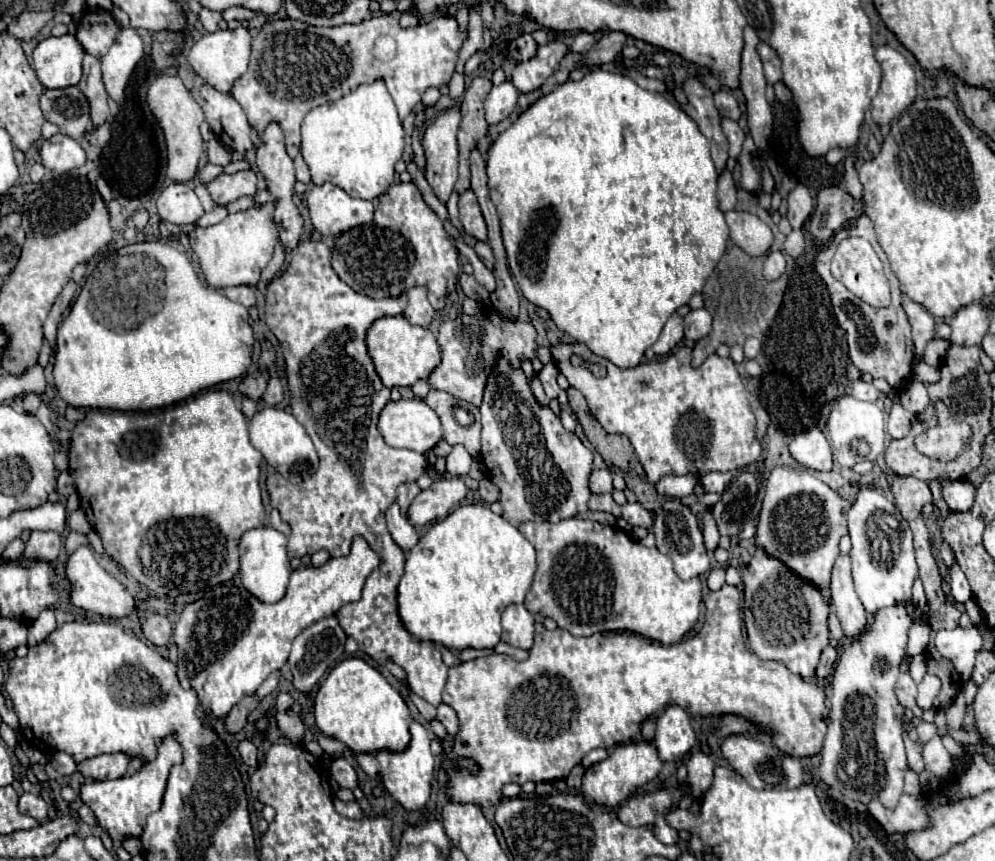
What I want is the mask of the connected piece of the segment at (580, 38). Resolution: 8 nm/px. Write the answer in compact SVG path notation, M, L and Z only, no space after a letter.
M578 31L578 33L576 33L576 37L574 37L574 41L572 41L572 45L570 45L570 49L572 49L572 53L584 55L584 53L588 53L588 51L592 49L594 41L596 41L596 39L594 39L594 35L592 35L592 33Z

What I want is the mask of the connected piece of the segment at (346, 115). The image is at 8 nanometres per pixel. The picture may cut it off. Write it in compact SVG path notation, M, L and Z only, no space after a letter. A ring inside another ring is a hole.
M374 79L372 83L358 85L354 91L340 97L338 101L312 109L302 121L300 151L310 169L314 185L334 183L336 187L350 193L350 197L358 197L358 199L366 199L366 201L380 197L388 189L388 185L394 181L394 165L398 159L402 159L402 151L404 151L402 121L396 113L396 105L394 105L384 81Z

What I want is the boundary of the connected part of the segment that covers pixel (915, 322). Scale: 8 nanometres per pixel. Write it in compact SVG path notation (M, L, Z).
M902 295L902 305L908 315L908 321L912 325L912 339L914 339L914 351L918 359L924 357L926 343L934 339L934 317L922 309L922 305L914 303L910 297Z

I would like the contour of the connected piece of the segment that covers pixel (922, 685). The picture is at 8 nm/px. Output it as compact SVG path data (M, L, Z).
M924 675L924 679L918 683L918 707L920 709L932 709L932 701L940 691L940 679L934 675Z

